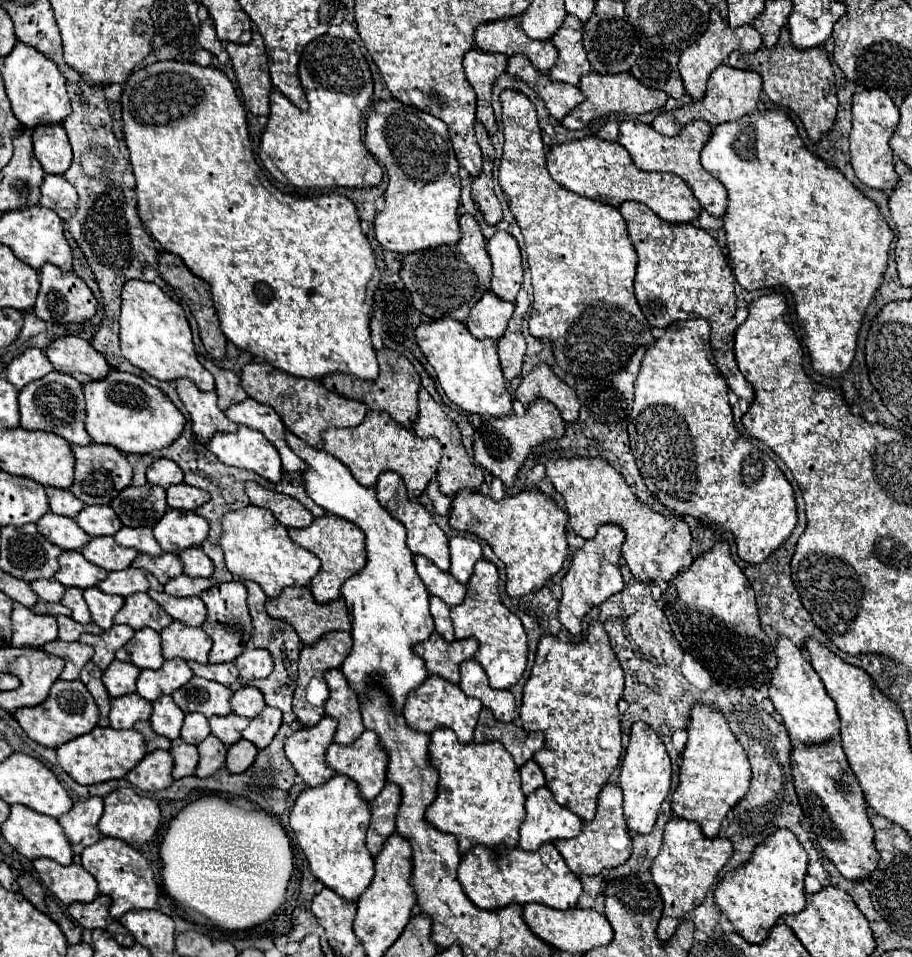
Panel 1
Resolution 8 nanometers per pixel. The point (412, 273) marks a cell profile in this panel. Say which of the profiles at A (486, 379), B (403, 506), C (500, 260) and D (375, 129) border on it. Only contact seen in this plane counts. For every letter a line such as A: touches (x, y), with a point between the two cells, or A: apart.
A: touches (445, 316)
B: apart
C: touches (490, 262)
D: touches (440, 244)

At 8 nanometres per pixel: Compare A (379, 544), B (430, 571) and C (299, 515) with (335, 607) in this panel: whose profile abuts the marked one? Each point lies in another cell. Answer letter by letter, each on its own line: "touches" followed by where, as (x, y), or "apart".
A: touches (348, 611)
B: apart
C: apart

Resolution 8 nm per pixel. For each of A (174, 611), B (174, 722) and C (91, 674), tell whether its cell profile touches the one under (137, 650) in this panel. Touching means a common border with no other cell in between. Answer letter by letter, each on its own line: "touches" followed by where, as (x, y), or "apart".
A: apart
B: apart
C: apart

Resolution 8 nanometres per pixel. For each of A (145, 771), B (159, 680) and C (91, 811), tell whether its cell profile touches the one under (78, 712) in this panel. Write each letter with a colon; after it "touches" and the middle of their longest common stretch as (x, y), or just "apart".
A: apart
B: apart
C: apart

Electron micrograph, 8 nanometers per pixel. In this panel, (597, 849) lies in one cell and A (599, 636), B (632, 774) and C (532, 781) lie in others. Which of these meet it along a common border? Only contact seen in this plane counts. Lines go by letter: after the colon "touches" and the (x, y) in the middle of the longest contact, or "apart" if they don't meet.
A: touches (596, 804)
B: touches (622, 808)
C: apart

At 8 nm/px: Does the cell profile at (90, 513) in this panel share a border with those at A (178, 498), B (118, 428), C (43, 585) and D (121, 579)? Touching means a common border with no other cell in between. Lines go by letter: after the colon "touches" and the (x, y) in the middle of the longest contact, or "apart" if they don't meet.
A: apart
B: apart
C: apart
D: apart

